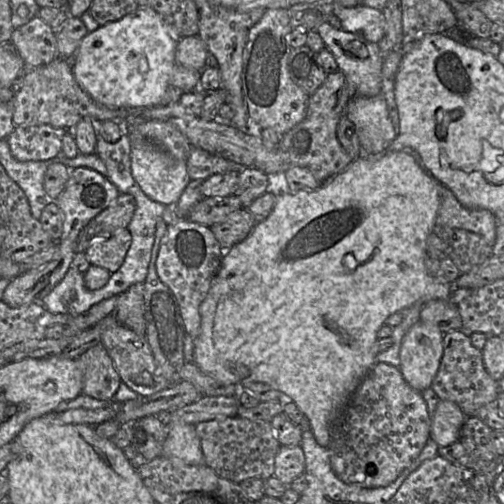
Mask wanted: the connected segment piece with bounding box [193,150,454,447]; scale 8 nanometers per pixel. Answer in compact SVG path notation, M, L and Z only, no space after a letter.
M386 150L381 154L361 155L353 159L351 164L349 164L344 170L333 176L327 182L322 183L316 190L300 190L293 193L282 193L277 195L275 205L271 213L264 220L256 223L244 240L223 251L219 269L205 299L202 301L199 308L201 325L199 335L193 340L194 363L206 374L226 384L235 384L239 387L239 389L241 388L241 383L261 382L269 385L275 390L278 390L286 396L286 400L294 402L304 416L309 420L311 430L317 443L322 447L328 447L332 439L332 432L334 431L334 428L336 428L336 426L342 422L352 395L372 367L376 364L376 355L372 352L372 347L377 340L377 332L381 326L384 325L386 319L390 315L398 311L406 310L414 304L426 304L432 300L448 300L450 297L454 284L442 282L435 276L430 275L426 270L424 262L424 257L426 254L426 241L430 233L434 231L436 216L440 207L440 186L443 185L424 169L413 153L405 150Z

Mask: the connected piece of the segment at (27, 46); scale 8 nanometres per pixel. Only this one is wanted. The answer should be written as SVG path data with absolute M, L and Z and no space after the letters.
M38 15L14 29L10 41L26 68L47 65L58 57L56 34Z

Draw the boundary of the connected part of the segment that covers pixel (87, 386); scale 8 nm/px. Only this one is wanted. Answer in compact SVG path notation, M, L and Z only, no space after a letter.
M103 344L91 347L79 359L84 364L82 393L98 400L112 400L121 379Z

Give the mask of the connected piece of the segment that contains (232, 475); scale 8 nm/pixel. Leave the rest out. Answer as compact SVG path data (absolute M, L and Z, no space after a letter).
M239 417L213 419L195 424L205 464L218 476L234 483L249 478L266 480L274 474L274 462L280 448L269 422Z

